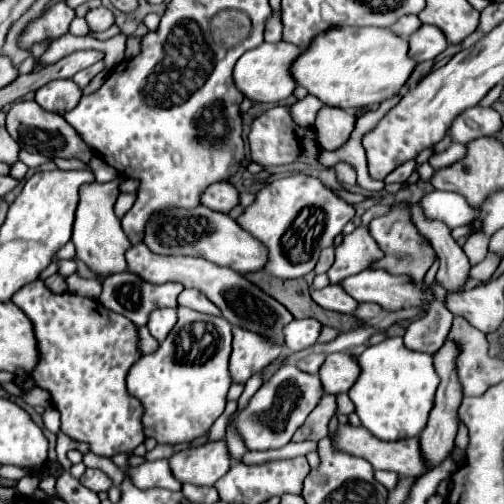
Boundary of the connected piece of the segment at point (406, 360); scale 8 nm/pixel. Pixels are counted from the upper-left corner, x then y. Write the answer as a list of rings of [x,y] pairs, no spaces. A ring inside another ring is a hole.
[[[395,336],[381,344],[369,346],[357,358],[357,364],[361,366],[361,374],[349,390],[349,398],[355,406],[361,426],[379,440],[397,440],[421,434],[427,424],[429,410],[433,408],[435,390],[439,386],[433,358],[429,354],[405,348],[403,338]]]

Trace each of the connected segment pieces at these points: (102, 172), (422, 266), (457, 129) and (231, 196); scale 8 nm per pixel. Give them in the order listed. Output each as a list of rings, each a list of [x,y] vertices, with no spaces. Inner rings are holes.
[[[97,156],[89,162],[89,166],[93,168],[97,182],[111,182],[113,178],[117,178],[117,170],[113,170],[113,166],[109,166],[107,162],[101,162],[101,158]]]
[[[401,202],[401,204],[393,204],[389,208],[387,214],[383,216],[377,216],[375,220],[369,222],[367,226],[369,234],[375,238],[377,246],[381,250],[385,250],[385,258],[377,260],[371,264],[371,268],[381,268],[389,274],[405,274],[409,276],[415,284],[421,284],[423,282],[423,276],[425,272],[431,268],[431,264],[435,262],[435,252],[433,248],[429,246],[429,242],[417,232],[417,228],[411,224],[411,218],[409,218],[409,208],[407,208],[407,202]]]
[[[473,106],[461,112],[449,126],[449,136],[453,142],[469,144],[481,136],[495,136],[501,130],[501,116],[493,108]]]
[[[215,182],[213,186],[207,186],[205,194],[201,194],[201,204],[215,212],[229,212],[233,206],[237,206],[237,200],[239,194],[229,182]]]

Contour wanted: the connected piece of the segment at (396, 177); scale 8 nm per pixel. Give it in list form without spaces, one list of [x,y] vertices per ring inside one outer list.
[[[409,160],[409,162],[401,164],[399,168],[395,168],[395,170],[385,178],[385,184],[391,184],[391,182],[405,182],[405,180],[411,176],[411,172],[415,170],[415,166],[417,166],[415,160]]]

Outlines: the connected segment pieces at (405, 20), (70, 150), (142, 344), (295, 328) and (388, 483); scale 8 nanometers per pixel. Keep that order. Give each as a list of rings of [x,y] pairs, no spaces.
[[[403,16],[401,20],[397,20],[389,30],[393,34],[399,34],[401,38],[409,38],[413,34],[413,30],[417,30],[421,26],[421,20],[417,16]]]
[[[21,100],[15,102],[7,112],[7,130],[15,138],[15,142],[31,152],[43,154],[47,158],[79,158],[85,164],[93,158],[91,148],[81,140],[81,136],[67,124],[67,120],[55,112],[43,110],[35,100]]]
[[[147,326],[138,327],[138,335],[138,346],[143,354],[150,354],[158,348],[159,343],[155,340],[155,338],[153,338],[153,336],[151,336]]]
[[[313,318],[307,320],[293,320],[289,326],[285,326],[285,346],[291,352],[301,352],[305,348],[311,348],[321,332],[321,324]]]
[[[383,470],[375,471],[374,477],[375,480],[377,480],[377,482],[381,482],[381,484],[383,484],[383,486],[385,486],[387,490],[391,490],[391,488],[395,488],[393,484],[395,484],[395,482],[397,482],[397,478],[399,478],[399,476],[395,474],[395,472],[383,471]]]

